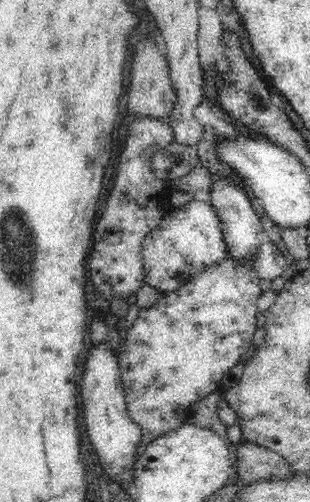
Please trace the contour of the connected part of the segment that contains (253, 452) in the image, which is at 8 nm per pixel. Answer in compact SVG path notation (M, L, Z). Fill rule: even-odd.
M245 440L237 450L235 478L240 485L263 481L263 478L287 478L292 472L283 456L263 445Z

